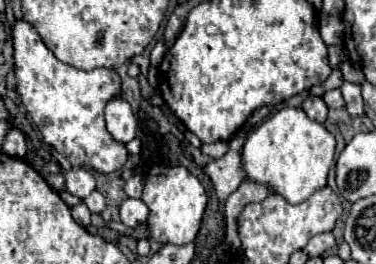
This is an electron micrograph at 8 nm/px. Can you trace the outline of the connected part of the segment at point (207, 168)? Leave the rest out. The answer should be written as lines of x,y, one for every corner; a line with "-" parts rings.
244,127
232,141
230,141
230,151
220,157
220,159
214,159
210,161
208,165
204,165
204,173
212,179
214,187
216,187
216,195
220,199
220,213
224,215
224,203
226,199
230,197
230,193
234,193
240,183
244,181
244,169
240,165
242,157
238,153
238,149
242,147
244,139
246,139
246,133
248,133
250,127

